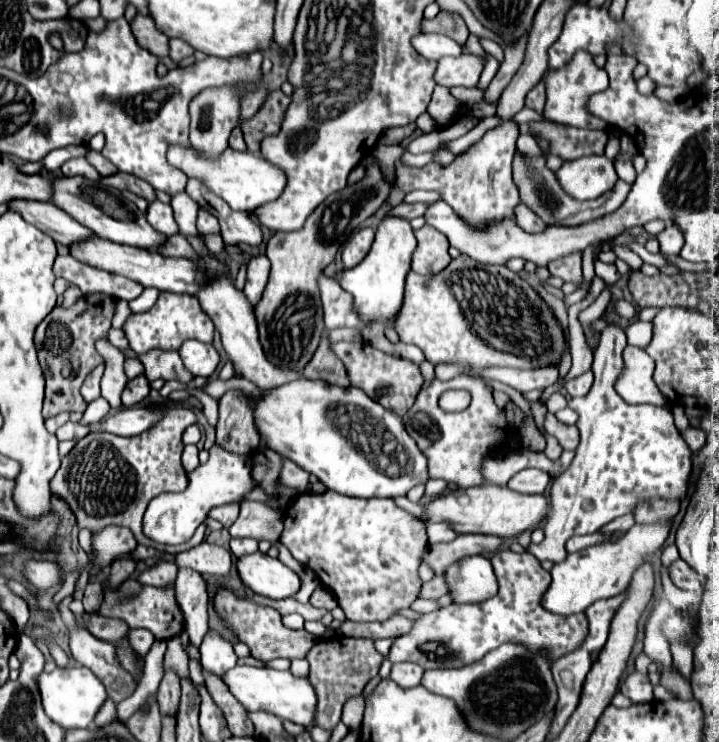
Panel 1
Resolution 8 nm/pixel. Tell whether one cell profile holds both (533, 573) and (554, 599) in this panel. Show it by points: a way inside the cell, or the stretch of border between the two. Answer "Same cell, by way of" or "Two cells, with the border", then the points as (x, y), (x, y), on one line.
Two cells, with the border (550, 572), (552, 582), (550, 588), (547, 588), (545, 595), (541, 598), (541, 606), (547, 612), (566, 617), (585, 613)

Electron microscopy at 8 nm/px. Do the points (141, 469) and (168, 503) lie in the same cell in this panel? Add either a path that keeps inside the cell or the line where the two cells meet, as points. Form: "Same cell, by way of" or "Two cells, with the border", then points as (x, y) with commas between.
Two cells, with the border (188, 475), (188, 486), (185, 491), (167, 492), (153, 498), (149, 502), (142, 521), (142, 529), (145, 535)

